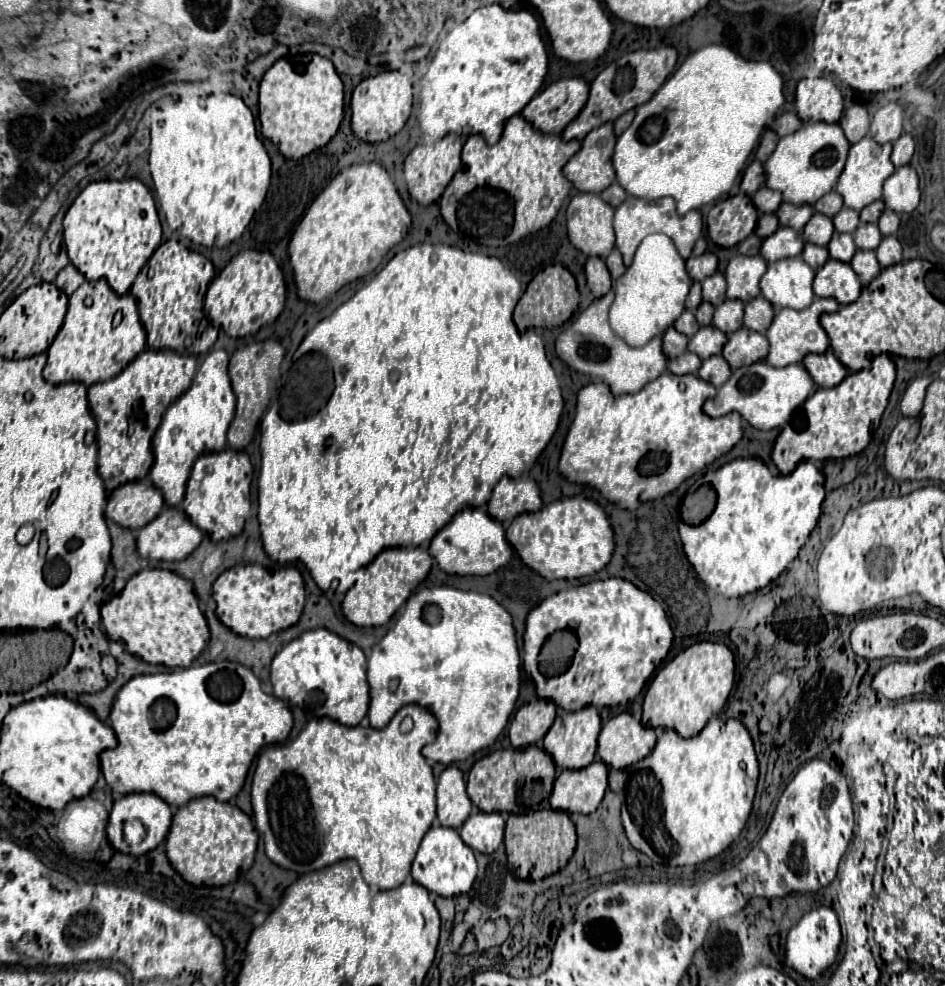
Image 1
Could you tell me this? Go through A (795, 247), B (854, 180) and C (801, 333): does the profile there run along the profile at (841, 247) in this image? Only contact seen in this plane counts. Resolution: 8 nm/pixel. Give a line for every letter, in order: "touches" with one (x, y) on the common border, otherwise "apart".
A: apart
B: apart
C: apart

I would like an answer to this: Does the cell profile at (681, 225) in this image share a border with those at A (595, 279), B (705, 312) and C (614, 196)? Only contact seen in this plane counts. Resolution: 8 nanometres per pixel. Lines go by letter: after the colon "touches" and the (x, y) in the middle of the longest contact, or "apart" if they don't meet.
A: apart
B: apart
C: touches (621, 202)

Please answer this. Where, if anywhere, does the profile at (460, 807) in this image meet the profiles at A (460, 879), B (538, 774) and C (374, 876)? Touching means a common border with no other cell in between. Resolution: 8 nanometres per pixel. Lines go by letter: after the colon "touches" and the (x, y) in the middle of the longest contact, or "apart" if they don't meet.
A: touches (447, 826)
B: touches (467, 794)
C: touches (436, 800)

